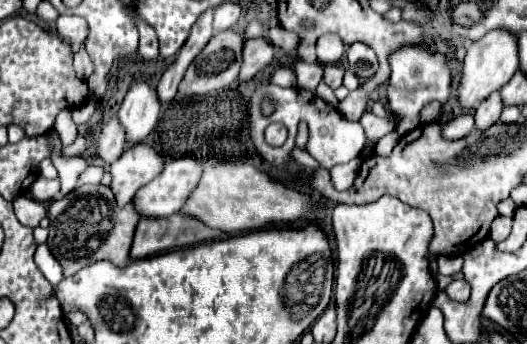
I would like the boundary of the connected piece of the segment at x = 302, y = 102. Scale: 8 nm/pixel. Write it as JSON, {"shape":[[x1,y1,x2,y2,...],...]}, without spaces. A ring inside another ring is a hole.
{"shape":[[273,83,271,85,261,85,251,95,251,101,249,101,249,121,251,121,251,139,253,139,253,143,257,147,257,151,269,163,275,163,275,165,281,165,281,163,289,161,289,153,295,147,297,125,301,121,305,121,309,129,309,143,307,143,305,151,309,151,311,157,317,159,317,163,323,165,328,170,333,165,337,165,337,163,349,163,351,159,357,159,359,157,359,151,363,151,363,145,365,145,365,133,363,133,363,127,359,123,345,119,333,105,325,103,315,93,303,91,303,89,281,89,277,85,273,85],[265,99,271,99,273,105,275,105,275,109,273,109,271,115,263,115,263,111,261,111,261,103],[273,121,283,123,287,127,287,131,289,131,289,137,287,137,287,141,285,141,283,147,271,147,271,145,265,143,263,131]]}

